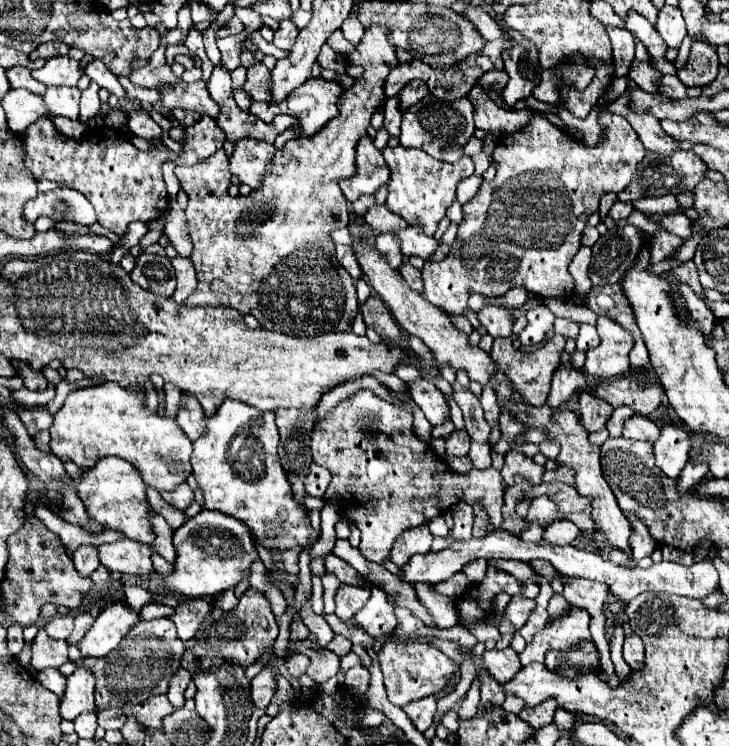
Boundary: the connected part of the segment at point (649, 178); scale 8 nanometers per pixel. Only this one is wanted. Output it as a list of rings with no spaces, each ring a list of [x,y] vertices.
[[[679,150],[673,156],[647,154],[643,158],[643,162],[637,166],[637,172],[635,172],[635,178],[631,180],[631,184],[627,184],[627,188],[623,192],[619,192],[617,197],[621,202],[633,202],[633,200],[639,200],[645,196],[665,196],[665,194],[675,196],[683,190],[695,188],[703,180],[705,170],[707,170],[707,166],[703,164],[703,160],[695,152]]]

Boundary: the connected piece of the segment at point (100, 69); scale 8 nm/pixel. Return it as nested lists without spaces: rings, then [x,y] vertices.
[[[93,60],[93,62],[87,66],[85,74],[87,74],[93,82],[97,82],[99,88],[105,88],[109,94],[115,94],[117,98],[127,98],[125,88],[119,84],[119,80],[109,72],[109,68],[107,68],[101,60]]]

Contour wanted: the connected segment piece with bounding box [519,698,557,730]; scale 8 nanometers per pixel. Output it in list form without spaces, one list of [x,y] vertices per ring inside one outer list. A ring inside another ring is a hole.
[[[545,700],[543,704],[535,706],[535,708],[523,708],[519,712],[519,718],[529,722],[533,728],[541,728],[541,726],[547,726],[553,722],[553,716],[555,716],[555,710],[557,710],[557,702],[555,700]]]

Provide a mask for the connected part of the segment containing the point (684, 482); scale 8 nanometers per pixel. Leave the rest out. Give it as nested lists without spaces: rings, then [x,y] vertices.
[[[689,460],[689,464],[683,468],[683,474],[679,476],[679,494],[685,494],[693,484],[697,484],[705,474],[707,474],[707,464],[705,462],[693,462]]]

